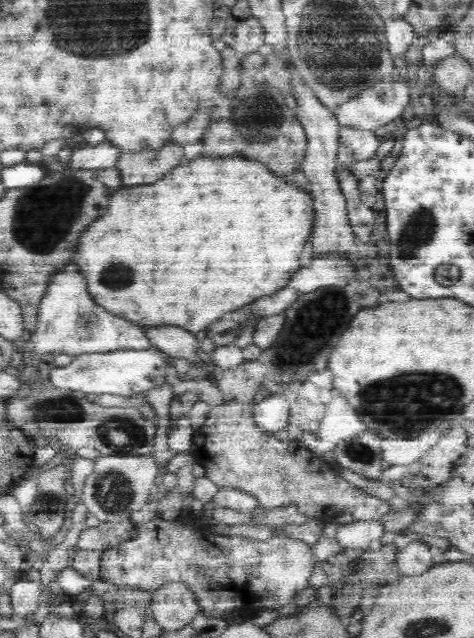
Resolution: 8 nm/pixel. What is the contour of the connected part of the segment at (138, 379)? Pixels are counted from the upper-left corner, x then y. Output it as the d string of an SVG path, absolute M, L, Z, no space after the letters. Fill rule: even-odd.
M150 344L143 349L121 347L109 351L77 353L71 355L71 362L63 367L52 366L50 382L57 388L81 393L108 393L109 395L135 395L151 391L155 387L165 387L168 383L169 367L177 361L168 351Z

